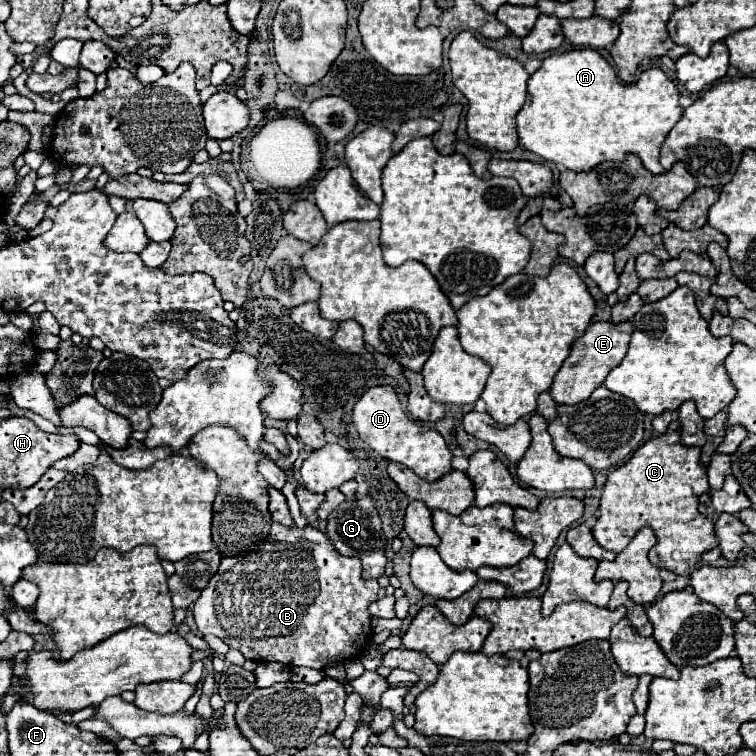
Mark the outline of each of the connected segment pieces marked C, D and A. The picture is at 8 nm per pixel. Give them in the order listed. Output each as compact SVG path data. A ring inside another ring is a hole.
M674 423L666 433L652 437L620 467L610 471L600 497L600 515L592 527L594 539L608 551L620 553L642 527L652 527L658 543L652 563L676 575L694 569L700 555L718 545L714 523L698 511L698 497L706 493L708 477L700 465L700 449L680 443L680 425Z
M378 385L368 389L354 405L352 409L352 423L364 443L368 443L380 457L388 461L402 463L410 467L418 477L424 481L436 481L448 471L452 471L450 459L452 453L446 447L446 441L442 435L434 429L424 429L416 425L400 407L394 387L390 385Z
M572 49L566 53L548 55L540 69L528 79L528 97L516 115L518 143L550 163L560 163L572 171L588 171L604 161L624 161L628 153L640 157L650 173L662 173L658 161L660 143L682 117L676 85L658 67L646 69L636 83L622 83L612 65L594 49Z

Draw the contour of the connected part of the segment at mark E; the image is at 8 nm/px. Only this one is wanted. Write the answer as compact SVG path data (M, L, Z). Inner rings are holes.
M606 321L590 323L588 329L580 337L574 339L570 355L566 357L566 361L558 369L554 383L550 387L552 399L556 403L566 403L566 405L576 405L580 401L586 401L590 397L590 393L598 385L604 383L606 373L610 369L614 369L624 359L632 331L634 331L634 325L630 321L624 321L624 323L618 323L618 325L606 323Z

